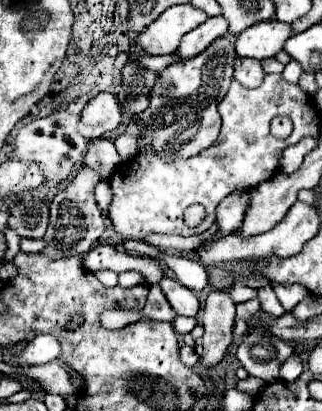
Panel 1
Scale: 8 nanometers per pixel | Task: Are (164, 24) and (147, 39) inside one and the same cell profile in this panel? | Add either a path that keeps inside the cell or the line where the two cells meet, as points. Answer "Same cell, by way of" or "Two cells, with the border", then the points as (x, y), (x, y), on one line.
Same cell, by way of (155, 31)

